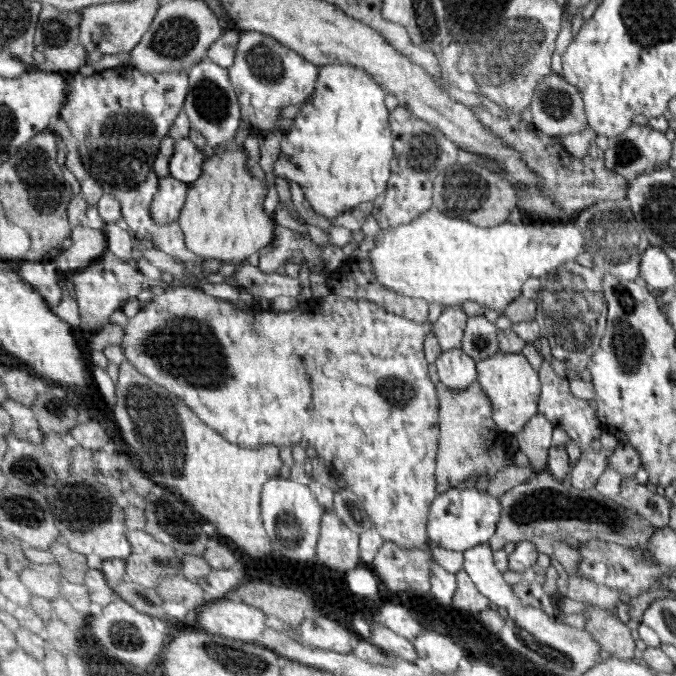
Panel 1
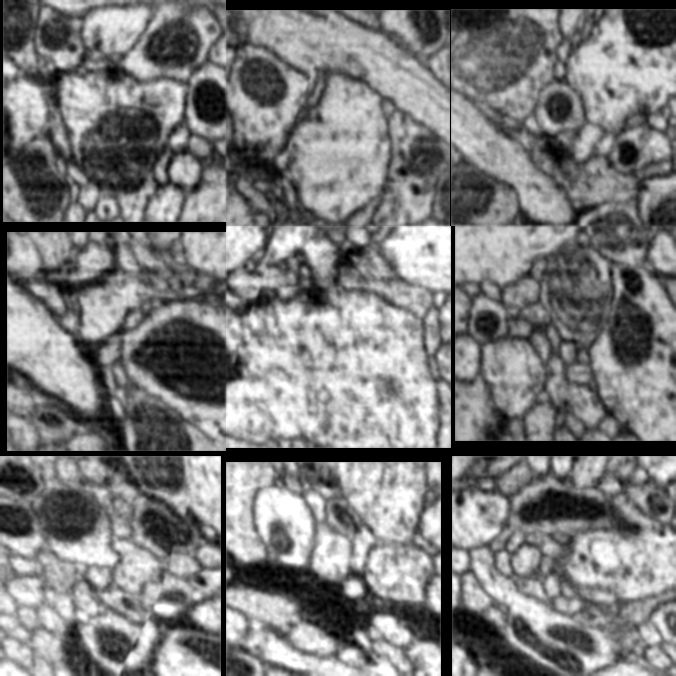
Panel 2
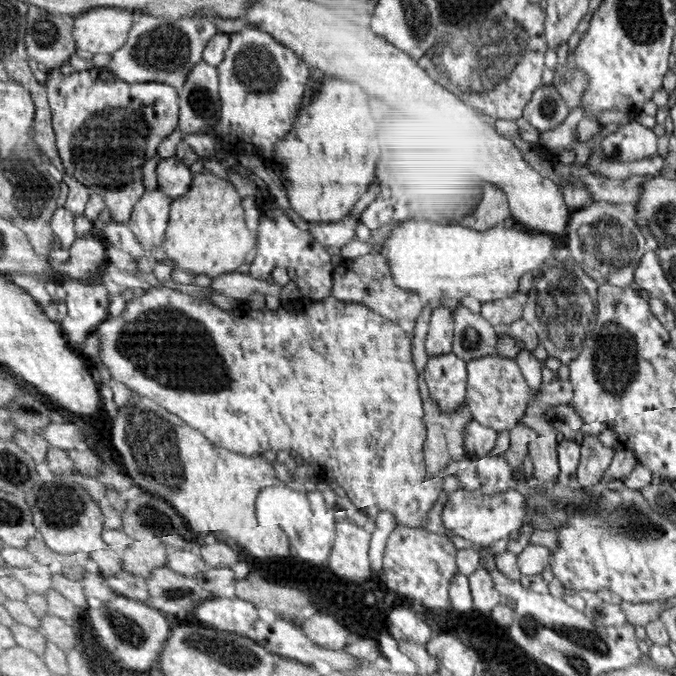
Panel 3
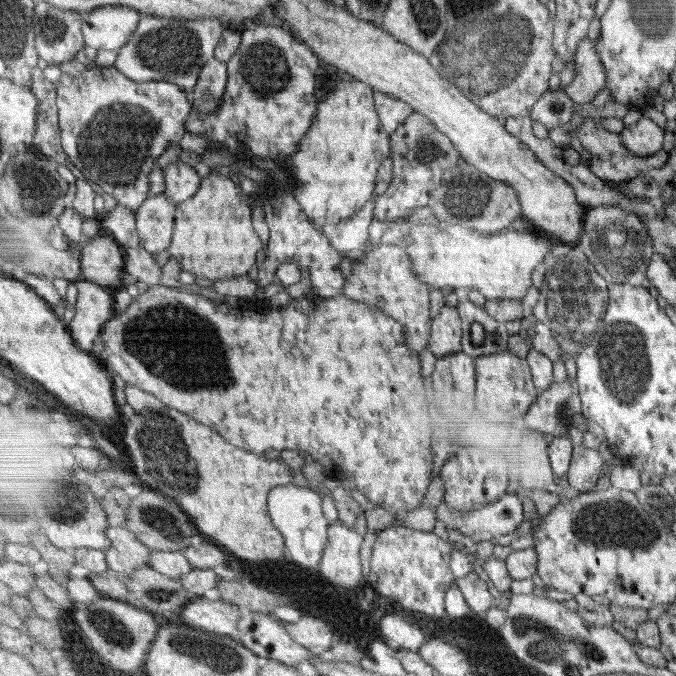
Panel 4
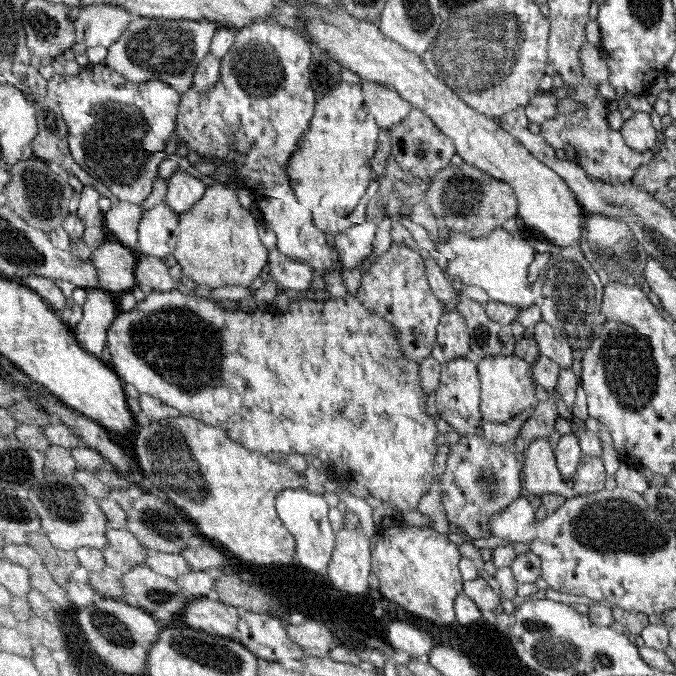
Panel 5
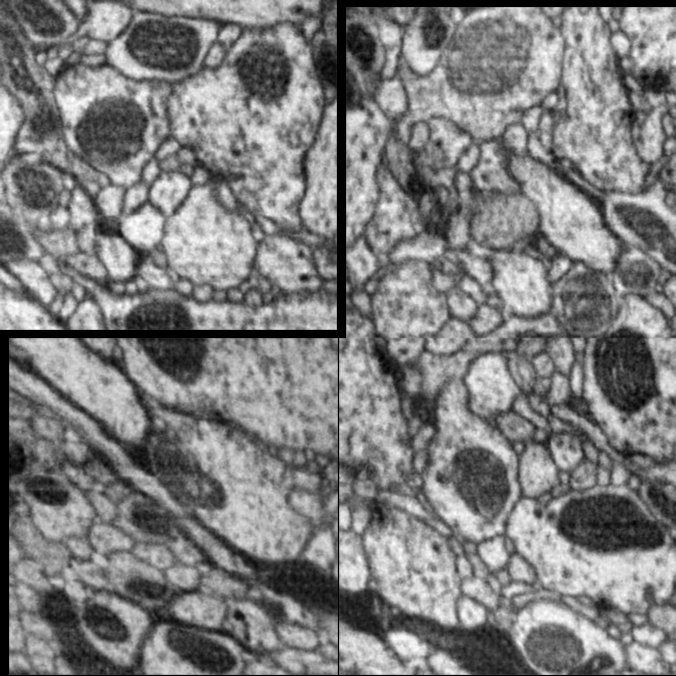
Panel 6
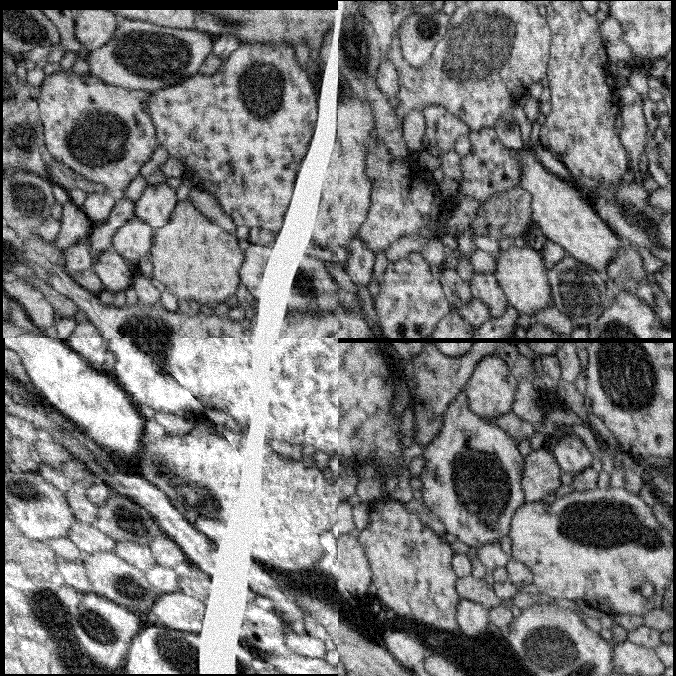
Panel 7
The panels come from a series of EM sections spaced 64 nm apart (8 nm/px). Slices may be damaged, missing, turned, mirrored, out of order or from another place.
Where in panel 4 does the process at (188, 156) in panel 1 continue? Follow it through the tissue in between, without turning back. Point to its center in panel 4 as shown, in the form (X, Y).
(182, 184)

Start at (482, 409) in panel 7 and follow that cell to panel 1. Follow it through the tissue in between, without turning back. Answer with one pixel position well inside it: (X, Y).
(509, 379)

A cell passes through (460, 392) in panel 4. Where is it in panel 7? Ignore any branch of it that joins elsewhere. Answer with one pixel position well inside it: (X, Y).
(474, 477)

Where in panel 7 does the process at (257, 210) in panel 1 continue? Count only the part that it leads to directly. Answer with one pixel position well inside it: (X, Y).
(193, 258)

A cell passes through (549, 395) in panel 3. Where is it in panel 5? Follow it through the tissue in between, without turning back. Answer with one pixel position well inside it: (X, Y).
(542, 424)

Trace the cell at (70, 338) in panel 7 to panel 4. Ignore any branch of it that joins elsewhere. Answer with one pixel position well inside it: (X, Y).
(96, 304)

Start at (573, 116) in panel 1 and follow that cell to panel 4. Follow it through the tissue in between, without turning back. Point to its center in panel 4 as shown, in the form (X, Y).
(555, 110)

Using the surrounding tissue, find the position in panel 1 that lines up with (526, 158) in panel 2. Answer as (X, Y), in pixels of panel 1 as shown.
(524, 156)

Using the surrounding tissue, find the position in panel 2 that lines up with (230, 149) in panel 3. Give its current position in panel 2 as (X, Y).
(236, 163)

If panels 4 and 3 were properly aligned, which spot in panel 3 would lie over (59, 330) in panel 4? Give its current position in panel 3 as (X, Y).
(50, 332)

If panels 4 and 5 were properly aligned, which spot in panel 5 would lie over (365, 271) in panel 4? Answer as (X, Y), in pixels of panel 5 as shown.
(371, 273)

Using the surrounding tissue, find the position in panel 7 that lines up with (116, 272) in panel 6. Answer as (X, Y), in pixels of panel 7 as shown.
(106, 282)

